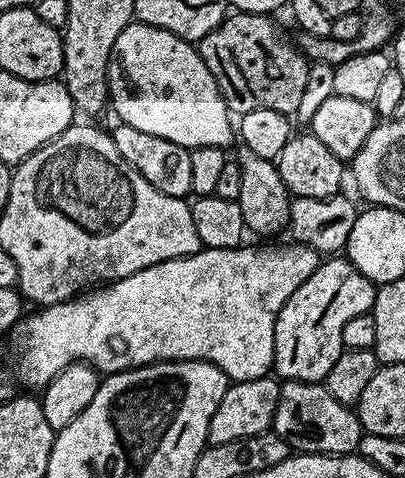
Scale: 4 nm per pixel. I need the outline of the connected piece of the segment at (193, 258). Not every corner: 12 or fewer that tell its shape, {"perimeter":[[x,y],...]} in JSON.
{"perimeter":[[312,247],[201,248],[23,316],[18,377],[274,367]]}

